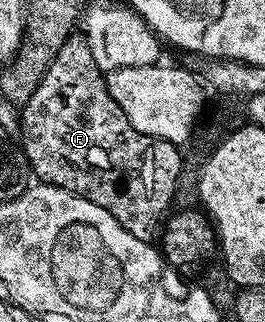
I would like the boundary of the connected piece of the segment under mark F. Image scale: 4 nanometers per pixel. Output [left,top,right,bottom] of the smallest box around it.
[18,33,181,243]

